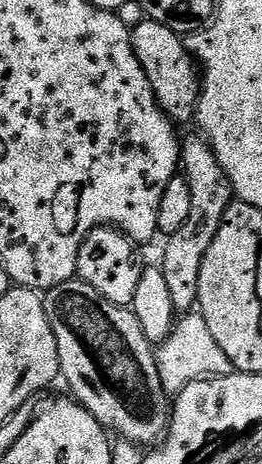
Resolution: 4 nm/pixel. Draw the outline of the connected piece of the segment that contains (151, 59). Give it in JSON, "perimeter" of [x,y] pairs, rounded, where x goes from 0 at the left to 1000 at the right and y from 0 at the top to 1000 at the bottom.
{"perimeter":[[[550,39],[538,54],[500,60],[500,86],[523,131],[538,131],[569,166],[569,183],[611,235],[683,269],[710,256],[740,259],[760,228],[767,153],[729,112],[714,108],[702,78],[599,45]]]}

